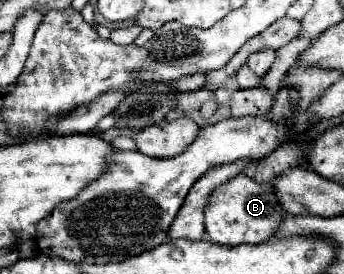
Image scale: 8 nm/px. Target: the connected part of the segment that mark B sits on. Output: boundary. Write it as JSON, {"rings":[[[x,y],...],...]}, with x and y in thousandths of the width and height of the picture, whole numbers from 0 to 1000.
{"rings":[[[689,639],[660,668],[625,682],[596,748],[596,843],[619,887],[689,901],[706,887],[747,894],[794,865],[823,799],[823,755],[805,741],[794,690],[759,675],[718,639]]]}

